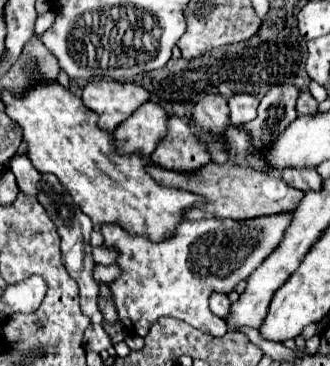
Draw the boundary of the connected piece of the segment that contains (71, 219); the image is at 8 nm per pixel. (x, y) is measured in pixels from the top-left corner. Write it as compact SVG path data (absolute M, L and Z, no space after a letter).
M42 174L42 184L38 184L38 202L42 204L42 208L48 212L48 216L54 220L60 240L62 240L62 262L68 270L68 274L78 282L80 286L80 308L82 314L90 318L90 322L98 324L98 320L102 320L102 314L98 310L98 284L92 278L92 246L90 246L90 232L92 232L92 220L74 204L72 196L66 192L66 188L62 188L60 180L56 176L50 174Z

